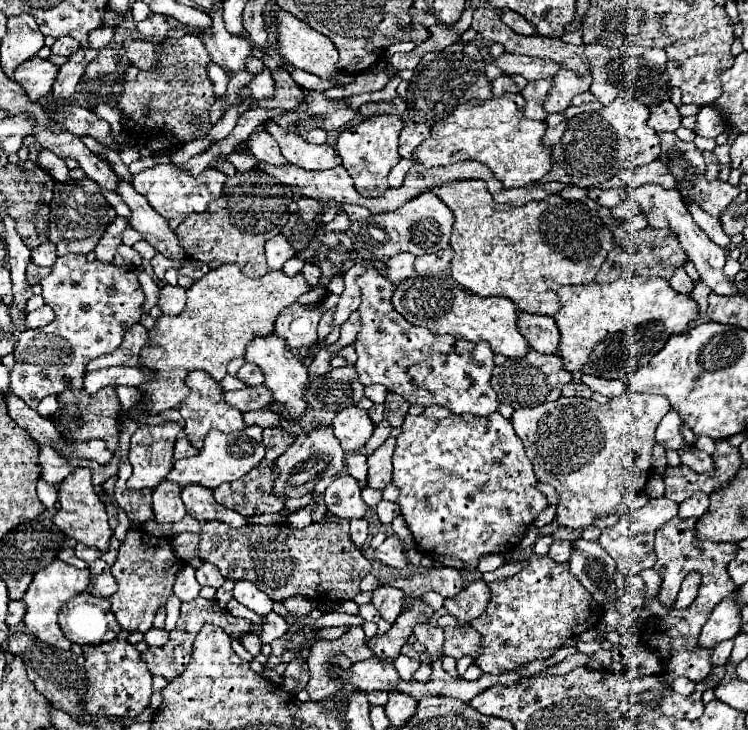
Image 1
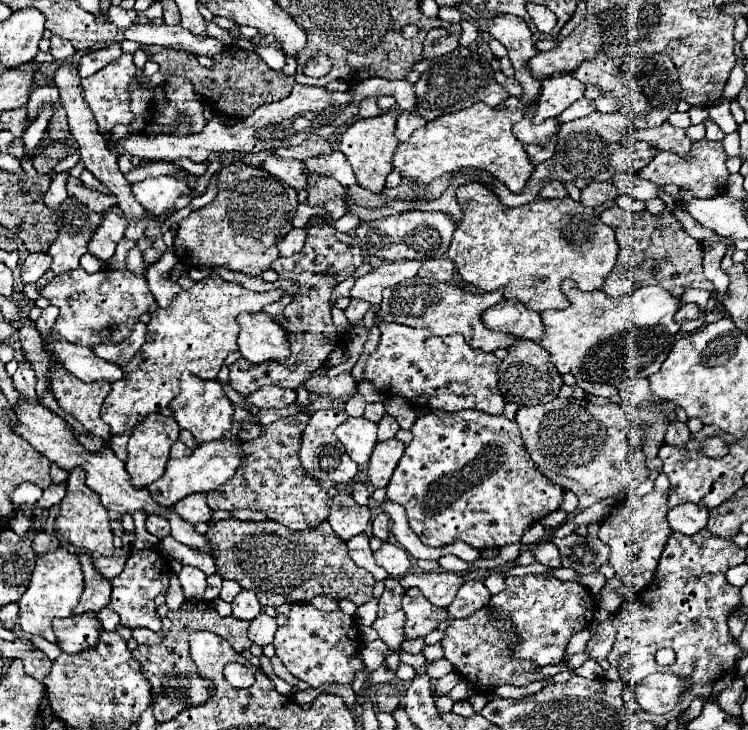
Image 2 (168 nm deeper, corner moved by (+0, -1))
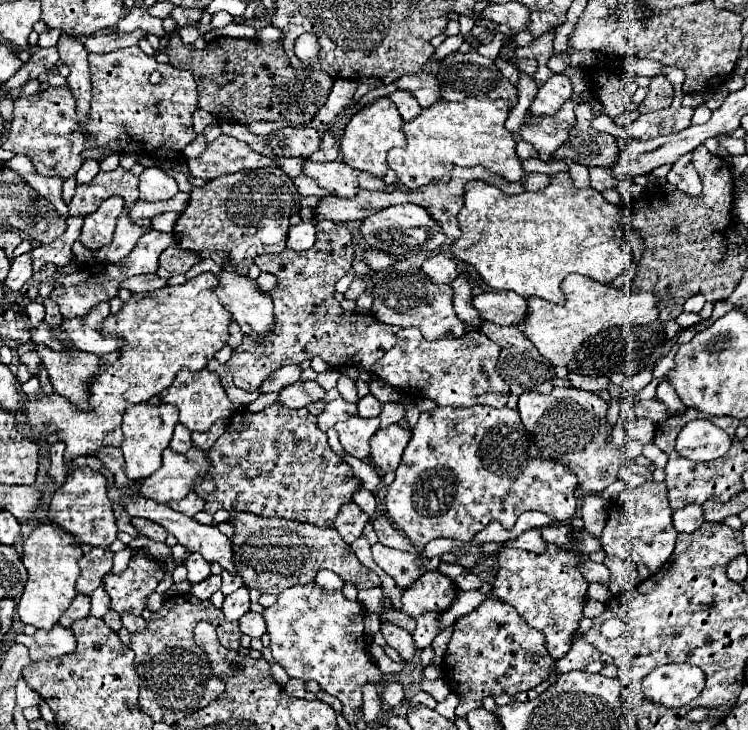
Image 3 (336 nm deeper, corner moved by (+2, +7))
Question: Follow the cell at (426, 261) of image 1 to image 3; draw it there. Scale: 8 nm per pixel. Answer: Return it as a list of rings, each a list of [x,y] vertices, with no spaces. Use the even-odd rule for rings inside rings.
[[[442,254],[430,256],[422,264],[422,270],[432,282],[438,282],[438,284],[450,284],[458,276],[454,260],[450,260],[448,256],[442,256]]]

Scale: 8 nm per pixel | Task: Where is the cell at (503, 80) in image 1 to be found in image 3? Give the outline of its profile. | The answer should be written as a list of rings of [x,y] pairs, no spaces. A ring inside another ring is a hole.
[[[498,58],[496,66],[498,66],[498,70],[502,72],[504,78],[508,78],[512,84],[518,84],[518,68],[512,62],[504,62],[504,60]]]

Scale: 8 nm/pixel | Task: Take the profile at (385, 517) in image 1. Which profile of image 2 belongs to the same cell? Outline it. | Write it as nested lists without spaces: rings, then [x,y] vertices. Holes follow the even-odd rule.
[[[384,512],[376,516],[372,528],[374,528],[376,538],[380,538],[382,542],[388,542],[388,538],[390,538],[390,520],[388,520],[388,516]]]

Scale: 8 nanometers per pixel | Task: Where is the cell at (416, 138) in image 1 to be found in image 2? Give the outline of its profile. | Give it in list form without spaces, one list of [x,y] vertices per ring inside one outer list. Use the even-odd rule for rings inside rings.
[[[400,112],[400,116],[398,116],[398,122],[396,122],[396,138],[398,138],[398,142],[406,142],[406,138],[410,138],[410,134],[416,130],[416,128],[420,128],[420,126],[424,126],[426,124],[426,120],[424,118],[420,118],[420,114],[416,114],[416,112]]]

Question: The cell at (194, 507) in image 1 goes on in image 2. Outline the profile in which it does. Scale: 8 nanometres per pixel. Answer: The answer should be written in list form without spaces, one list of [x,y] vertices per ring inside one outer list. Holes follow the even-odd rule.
[[[192,494],[180,502],[176,502],[172,506],[172,510],[184,518],[190,524],[198,524],[198,522],[208,522],[212,516],[212,510],[206,504],[206,494]]]

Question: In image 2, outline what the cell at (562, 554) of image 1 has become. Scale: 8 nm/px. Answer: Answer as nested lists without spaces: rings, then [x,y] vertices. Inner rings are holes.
[[[552,540],[536,544],[532,554],[534,554],[536,562],[540,562],[540,564],[550,566],[550,568],[560,568],[560,554],[558,554],[558,548]]]

